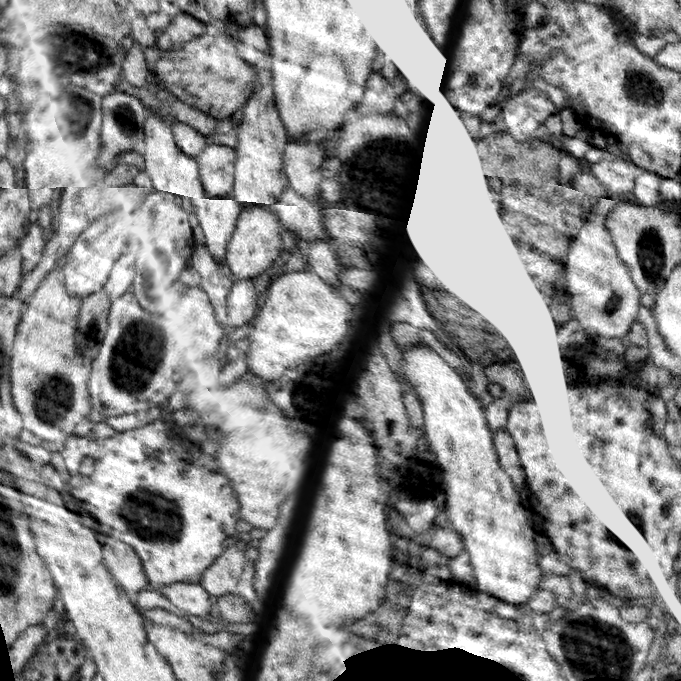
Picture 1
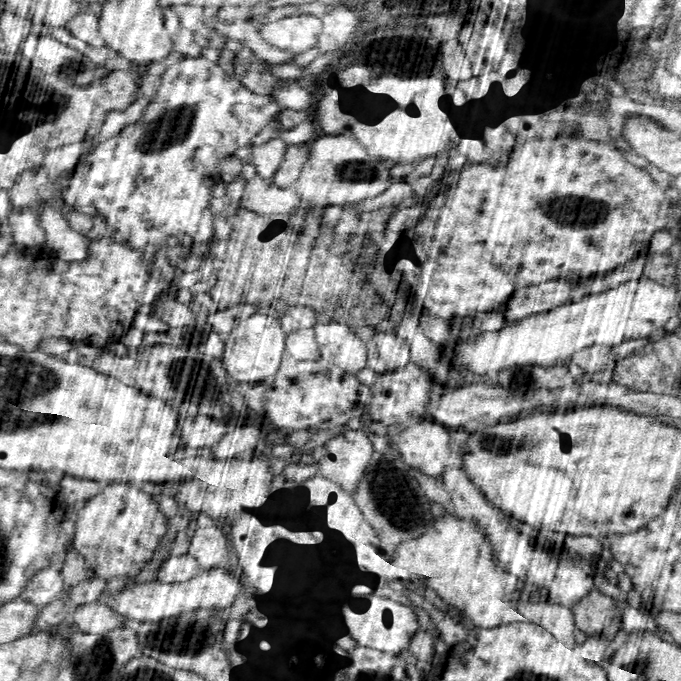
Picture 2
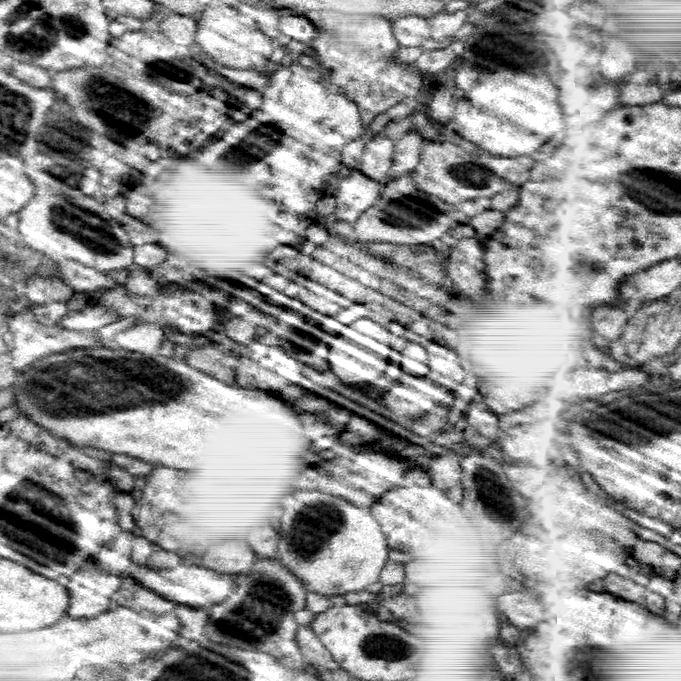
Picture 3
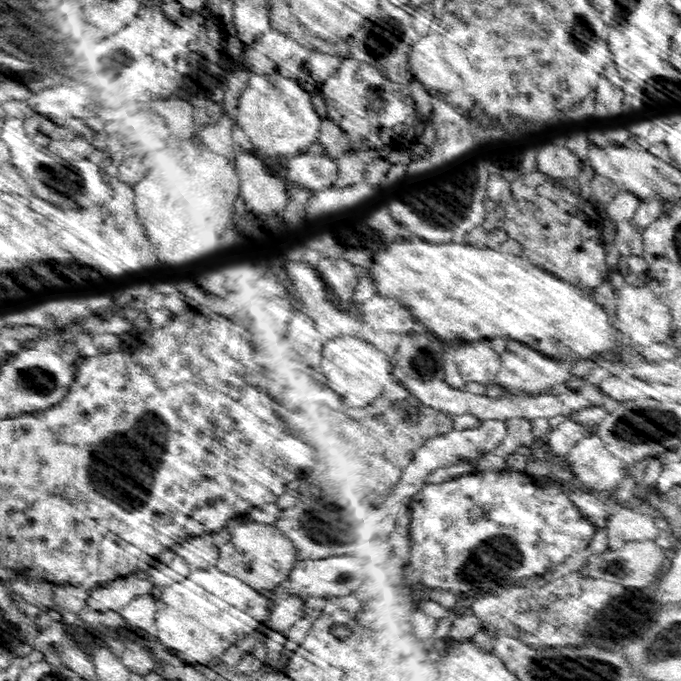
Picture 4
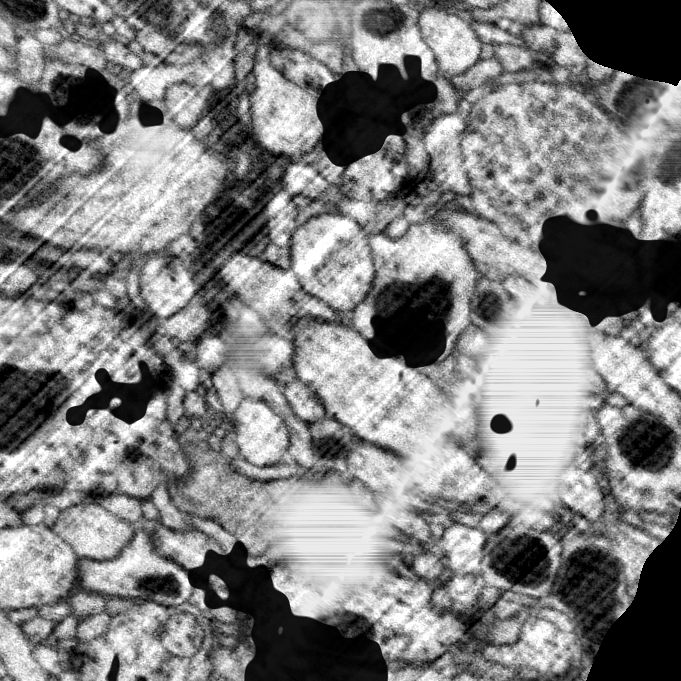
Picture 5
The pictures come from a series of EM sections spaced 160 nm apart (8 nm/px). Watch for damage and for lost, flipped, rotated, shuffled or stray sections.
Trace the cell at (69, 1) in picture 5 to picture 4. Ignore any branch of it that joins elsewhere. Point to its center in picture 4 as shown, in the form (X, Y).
(60, 102)

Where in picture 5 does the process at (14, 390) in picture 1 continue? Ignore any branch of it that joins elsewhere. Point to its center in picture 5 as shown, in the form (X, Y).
(388, 50)

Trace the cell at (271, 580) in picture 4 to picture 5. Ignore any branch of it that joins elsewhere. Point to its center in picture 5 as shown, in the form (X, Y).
(91, 531)

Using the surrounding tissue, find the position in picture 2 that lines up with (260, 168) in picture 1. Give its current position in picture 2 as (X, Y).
(218, 495)

